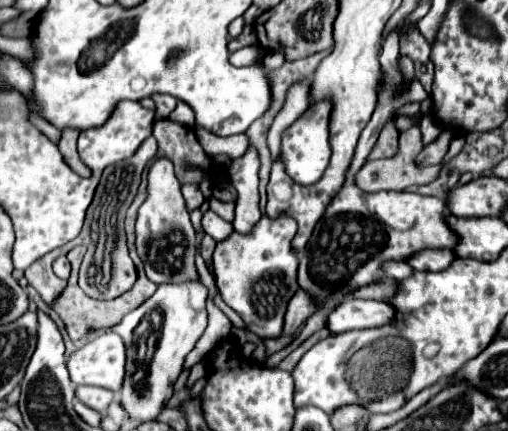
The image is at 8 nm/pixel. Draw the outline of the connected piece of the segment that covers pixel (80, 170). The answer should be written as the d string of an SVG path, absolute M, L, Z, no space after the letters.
M65 129L61 131L61 141L59 141L59 151L63 153L67 165L79 176L86 178L91 177L91 169L82 162L77 153L77 137L80 131L77 129Z

